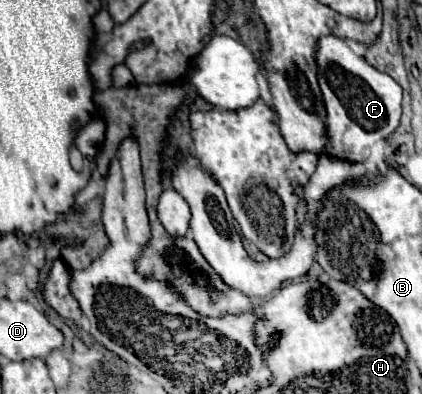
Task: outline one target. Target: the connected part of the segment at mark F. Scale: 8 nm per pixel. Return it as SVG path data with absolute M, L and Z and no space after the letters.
M324 35L318 39L316 65L318 85L326 107L324 137L328 143L322 153L342 161L360 163L368 159L376 141L388 137L398 127L402 89L390 75L374 69L362 57L354 55L352 49L336 35Z

